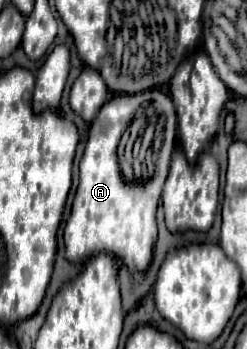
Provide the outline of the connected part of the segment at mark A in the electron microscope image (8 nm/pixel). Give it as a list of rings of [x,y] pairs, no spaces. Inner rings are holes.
[[[151,89],[135,95],[113,95],[111,101],[99,109],[97,117],[91,123],[87,147],[79,163],[79,187],[63,233],[69,261],[79,263],[89,255],[109,251],[111,255],[119,257],[133,273],[141,273],[149,267],[153,245],[157,239],[155,213],[163,191],[163,183],[167,179],[169,159],[175,147],[175,129],[177,115],[173,111],[173,101],[161,89]],[[147,103],[153,103],[155,109],[161,115],[165,115],[165,149],[159,151],[159,167],[155,167],[153,177],[129,183],[125,181],[123,171],[119,167],[117,147],[125,127],[131,123],[139,105]]]

